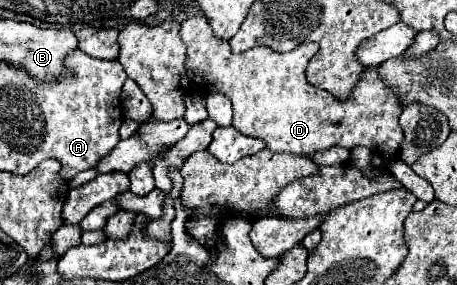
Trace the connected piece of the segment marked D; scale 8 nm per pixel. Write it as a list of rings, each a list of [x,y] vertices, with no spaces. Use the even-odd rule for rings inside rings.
[[[206,16],[186,18],[182,22],[180,36],[182,36],[184,44],[188,46],[186,70],[190,70],[194,88],[202,94],[212,94],[212,92],[226,94],[234,104],[234,122],[232,122],[234,128],[246,136],[262,138],[266,142],[266,148],[270,148],[274,152],[292,152],[292,154],[300,154],[304,158],[312,158],[312,154],[328,150],[332,146],[342,146],[342,148],[350,150],[350,148],[362,144],[362,146],[368,146],[372,152],[380,154],[382,158],[392,160],[398,154],[400,144],[404,140],[402,128],[398,124],[398,118],[402,112],[402,102],[400,102],[400,96],[396,96],[394,90],[384,84],[384,78],[380,78],[376,66],[364,68],[364,74],[356,82],[350,98],[342,102],[336,96],[332,96],[328,90],[324,90],[320,86],[312,86],[306,80],[306,66],[312,58],[312,44],[304,44],[288,54],[274,52],[268,46],[256,46],[242,54],[234,54],[226,40],[220,40],[212,34],[210,20]]]

